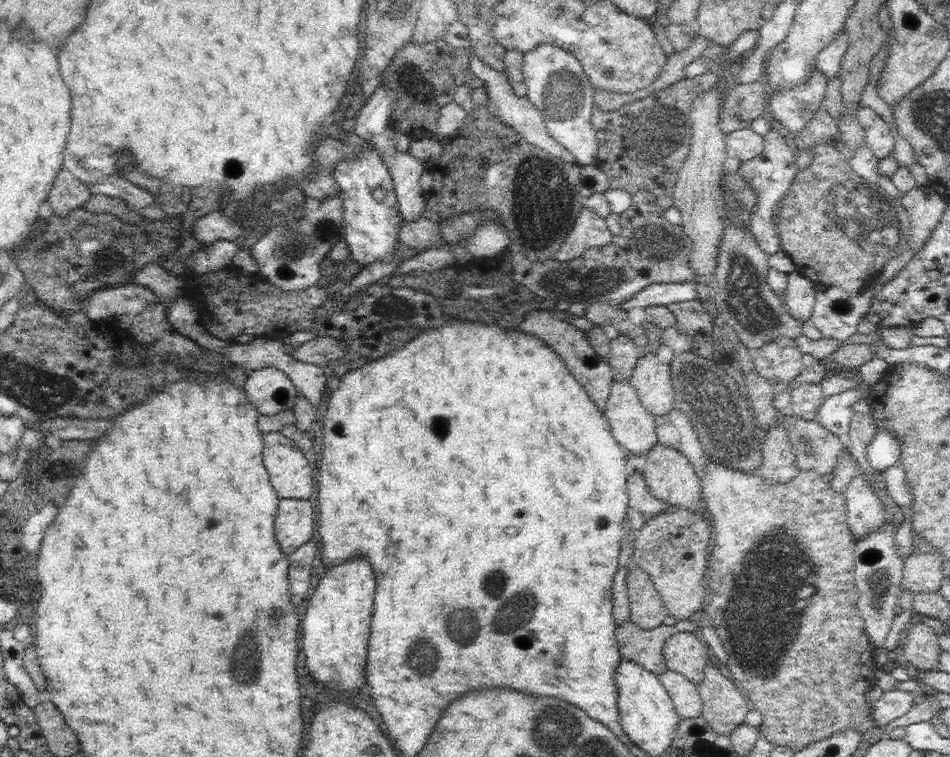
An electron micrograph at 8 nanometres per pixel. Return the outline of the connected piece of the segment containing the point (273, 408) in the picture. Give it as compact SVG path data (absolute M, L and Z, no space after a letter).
M267 366L248 372L243 389L259 414L292 411L299 392L279 368Z

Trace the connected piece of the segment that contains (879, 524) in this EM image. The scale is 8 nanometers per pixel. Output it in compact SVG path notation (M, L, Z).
M858 473L843 493L847 508L846 523L853 539L862 540L871 532L883 528L888 520L888 510L877 494L866 484L861 473Z

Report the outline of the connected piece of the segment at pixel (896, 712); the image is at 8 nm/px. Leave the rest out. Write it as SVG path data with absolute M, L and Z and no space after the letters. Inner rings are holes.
M904 690L882 693L872 706L872 718L876 725L886 726L907 714L917 698L916 694Z

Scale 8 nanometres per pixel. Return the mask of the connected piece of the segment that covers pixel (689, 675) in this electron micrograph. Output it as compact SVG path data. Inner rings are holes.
M676 632L666 639L663 658L667 669L682 674L694 685L704 679L704 668L709 664L709 649L698 635Z

